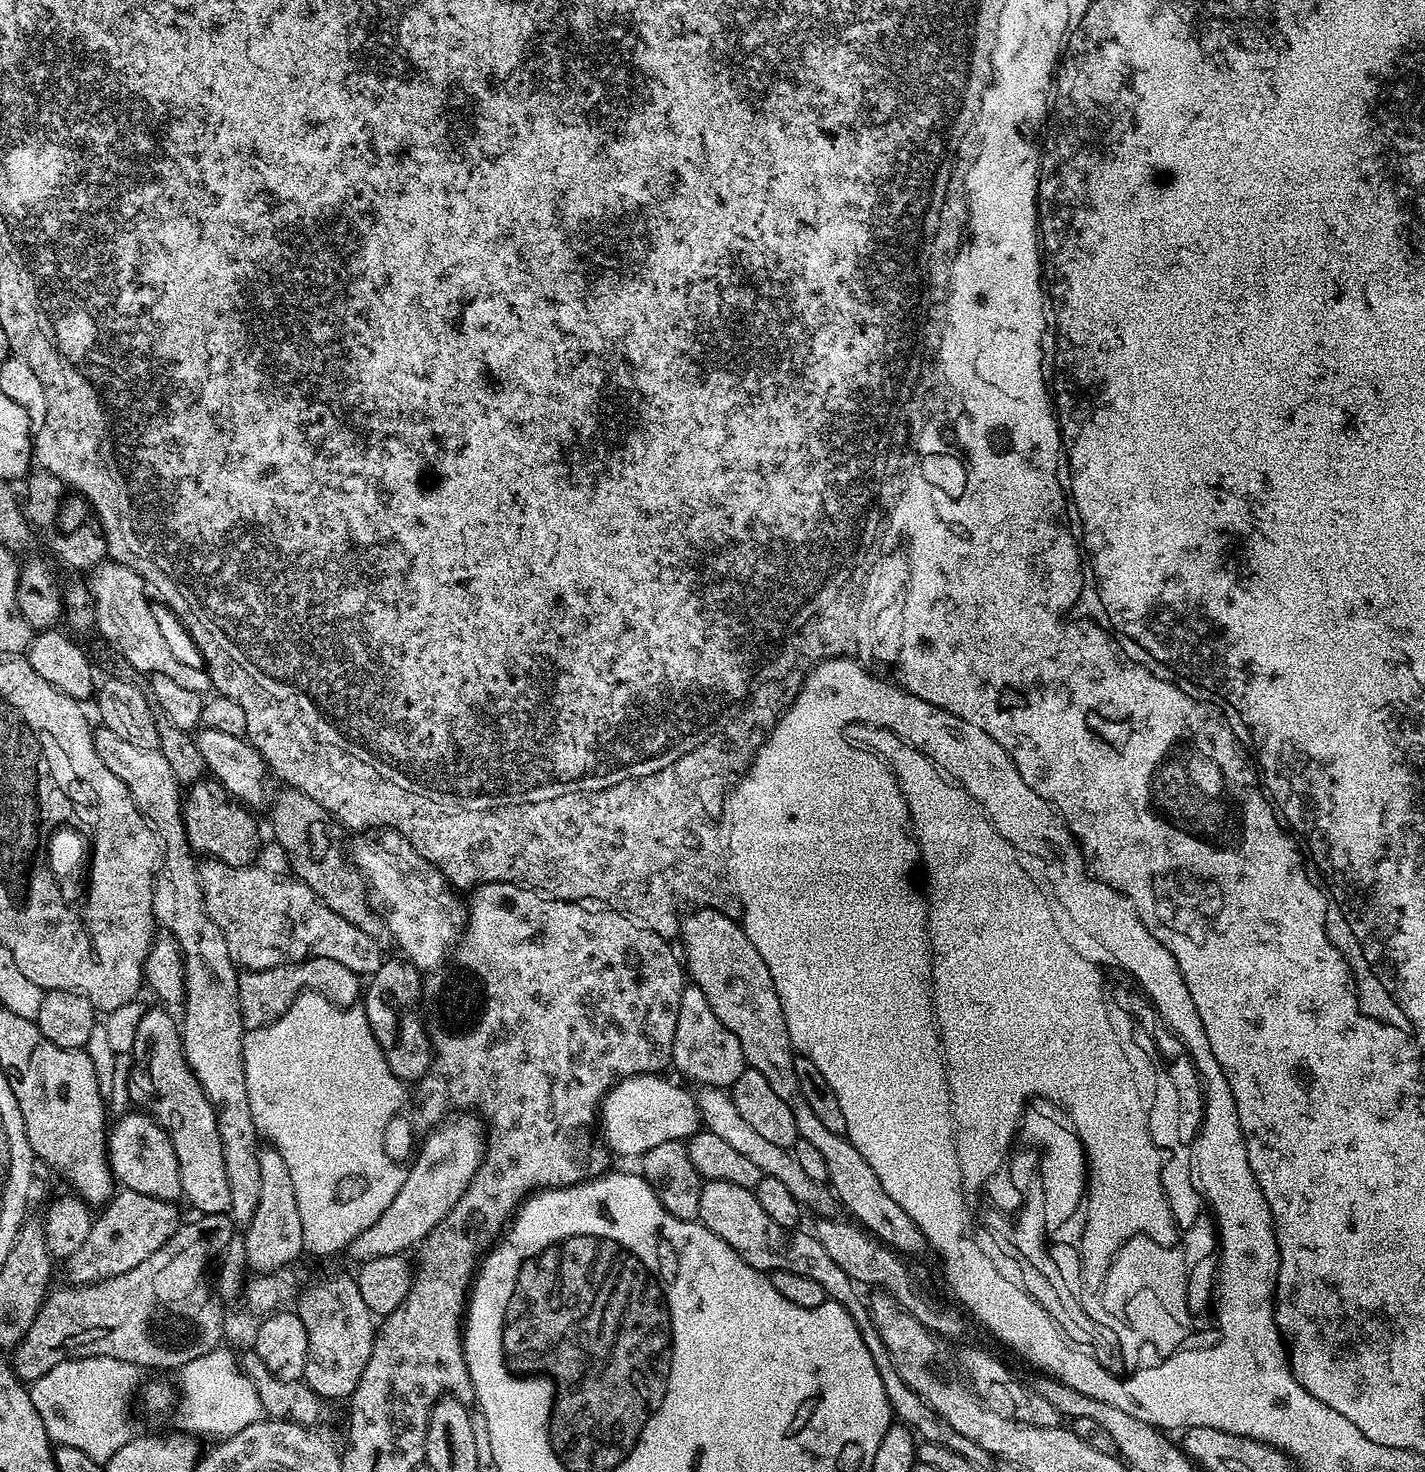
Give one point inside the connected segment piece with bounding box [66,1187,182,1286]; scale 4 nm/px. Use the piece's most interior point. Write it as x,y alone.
133,1225

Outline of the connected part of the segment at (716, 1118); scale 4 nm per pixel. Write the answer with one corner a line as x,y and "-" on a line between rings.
701,1087
699,1091
700,1119
707,1131
718,1134
718,1138
722,1138
733,1150
739,1150
748,1161
754,1162
754,1166
758,1166
758,1170
764,1176
778,1178
779,1181
784,1182
797,1202
805,1209
813,1208
814,1211
820,1212
816,1214
824,1218
831,1217
835,1213
832,1211
838,1208
838,1201
831,1187
811,1180
802,1171
802,1166
798,1166
798,1162
793,1158
789,1149
774,1146
774,1142
769,1142
767,1138
762,1138
762,1134
758,1134
758,1130
753,1130
746,1123
746,1118
742,1118
742,1114
738,1114
738,1106
734,1106
731,1095
725,1089

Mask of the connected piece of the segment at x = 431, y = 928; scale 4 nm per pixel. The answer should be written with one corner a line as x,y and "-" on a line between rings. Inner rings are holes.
393,828
377,831
375,835
360,834
350,848
350,859
356,866
356,871
364,876
368,886
368,900
373,910
390,926
390,934
395,947
401,948
403,959
421,970
436,970
441,967
444,959
449,959
454,945
464,934
464,926
468,922
468,910
465,901
460,901
461,893
448,879
438,871
429,860
423,860
414,850
414,846
403,834

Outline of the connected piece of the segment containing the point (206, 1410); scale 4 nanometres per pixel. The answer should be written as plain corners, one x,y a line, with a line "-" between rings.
225,1350
202,1354
194,1362
186,1362
179,1369
180,1376
180,1412
188,1423
187,1431
192,1434
227,1438
235,1432
246,1430
246,1426
261,1419
256,1390
252,1380
245,1374
243,1367

